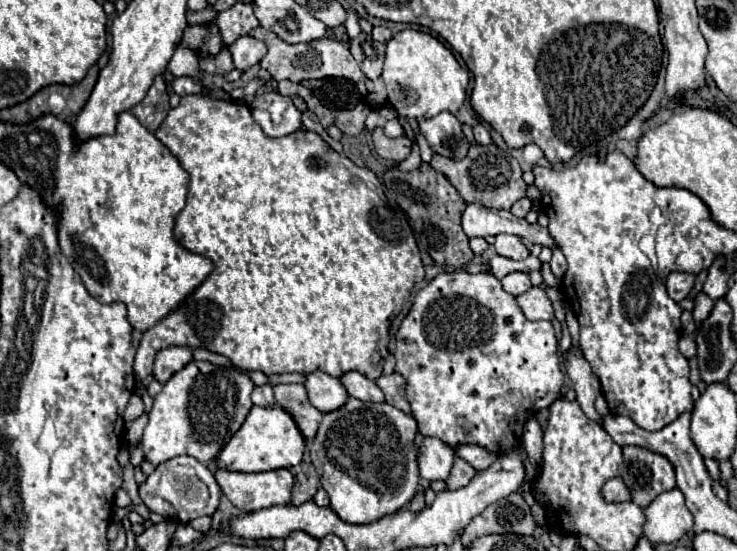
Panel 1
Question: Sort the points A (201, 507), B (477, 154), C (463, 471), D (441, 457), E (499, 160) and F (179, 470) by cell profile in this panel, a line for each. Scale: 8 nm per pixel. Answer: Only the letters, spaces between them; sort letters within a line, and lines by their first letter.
A F
B E
C
D

